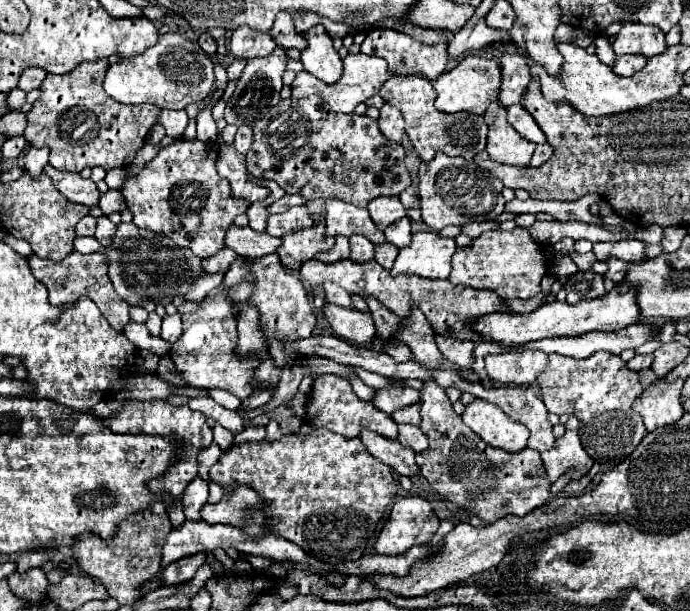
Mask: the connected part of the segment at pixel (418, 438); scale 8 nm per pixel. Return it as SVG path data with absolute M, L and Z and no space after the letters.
M399 425L397 441L403 447L413 449L415 453L421 453L425 447L429 447L429 439L425 437L425 433L421 433L421 429L413 427L413 425Z

